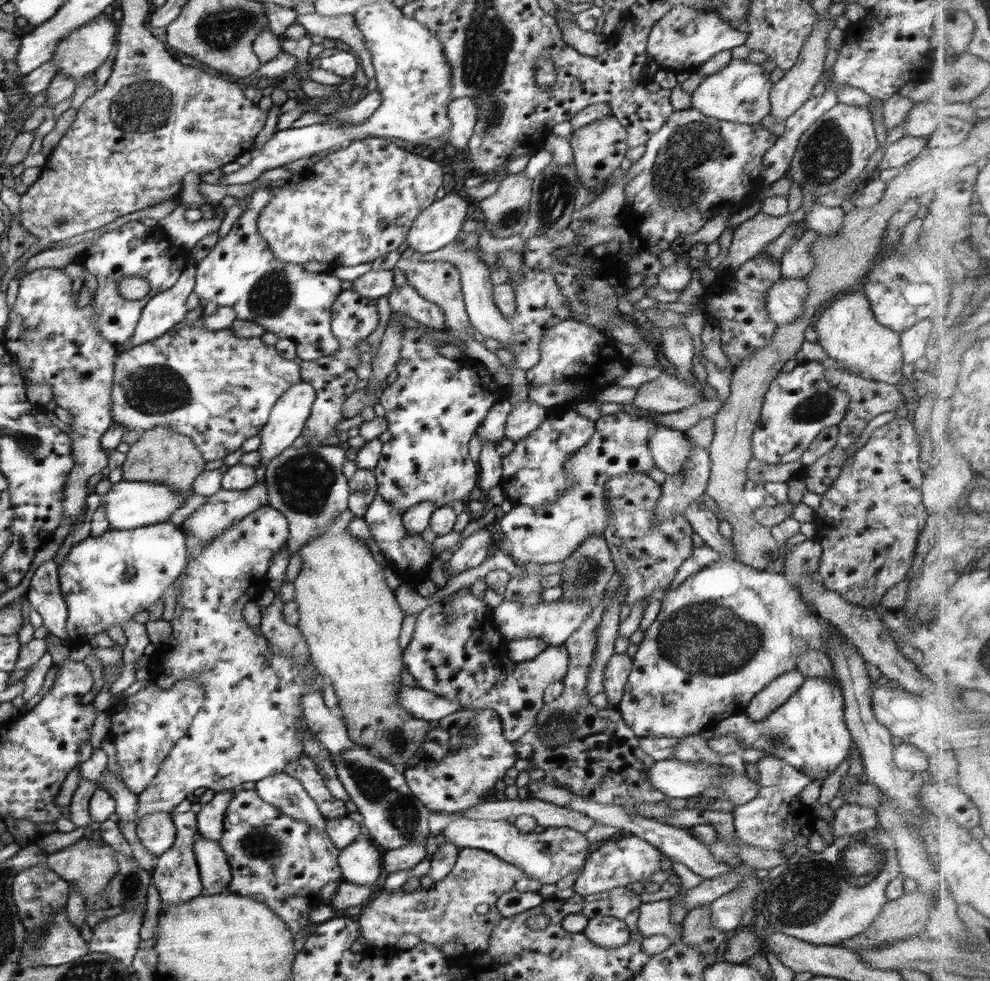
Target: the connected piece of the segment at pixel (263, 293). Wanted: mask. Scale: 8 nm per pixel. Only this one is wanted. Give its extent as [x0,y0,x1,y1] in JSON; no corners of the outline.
[194,181,343,361]

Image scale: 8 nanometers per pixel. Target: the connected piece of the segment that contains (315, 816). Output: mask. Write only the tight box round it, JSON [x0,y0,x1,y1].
[254,772,325,831]

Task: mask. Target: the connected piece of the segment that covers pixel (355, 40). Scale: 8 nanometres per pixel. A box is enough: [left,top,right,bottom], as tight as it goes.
[297,13,375,79]

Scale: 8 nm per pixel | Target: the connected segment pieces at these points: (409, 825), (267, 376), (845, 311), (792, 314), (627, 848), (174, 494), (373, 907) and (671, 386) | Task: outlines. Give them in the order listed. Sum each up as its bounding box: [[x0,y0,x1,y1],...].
[[331,745,429,849],[112,312,302,462],[813,289,905,385],[766,277,808,326],[572,834,662,896],[101,480,189,530],[358,848,542,955],[632,370,706,414]]

